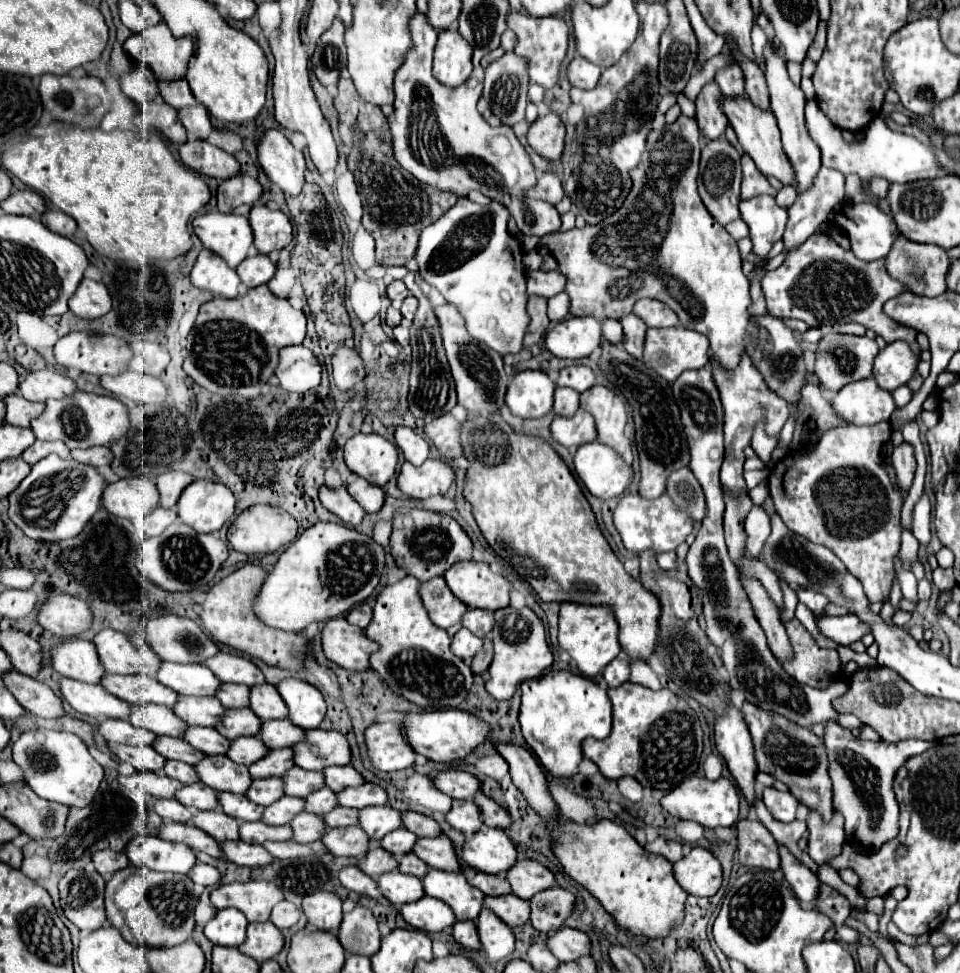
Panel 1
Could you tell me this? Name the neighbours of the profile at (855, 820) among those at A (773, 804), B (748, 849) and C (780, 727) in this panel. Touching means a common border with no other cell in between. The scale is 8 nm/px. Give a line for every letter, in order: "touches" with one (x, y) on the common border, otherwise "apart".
A: apart
B: apart
C: touches (828, 772)

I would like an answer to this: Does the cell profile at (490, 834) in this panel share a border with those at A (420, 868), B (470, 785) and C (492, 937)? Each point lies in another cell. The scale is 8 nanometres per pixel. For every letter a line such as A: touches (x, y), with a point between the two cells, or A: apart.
A: apart
B: apart
C: apart

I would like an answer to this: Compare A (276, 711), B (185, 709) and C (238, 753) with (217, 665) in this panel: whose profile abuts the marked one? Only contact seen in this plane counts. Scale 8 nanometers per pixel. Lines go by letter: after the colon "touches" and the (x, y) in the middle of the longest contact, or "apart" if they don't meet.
A: touches (259, 684)
B: apart
C: apart

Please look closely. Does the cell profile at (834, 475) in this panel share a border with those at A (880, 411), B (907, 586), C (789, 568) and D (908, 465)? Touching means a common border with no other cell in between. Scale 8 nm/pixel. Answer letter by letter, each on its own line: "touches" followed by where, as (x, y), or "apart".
A: touches (865, 425)
B: touches (894, 565)
C: touches (813, 542)
D: touches (896, 478)

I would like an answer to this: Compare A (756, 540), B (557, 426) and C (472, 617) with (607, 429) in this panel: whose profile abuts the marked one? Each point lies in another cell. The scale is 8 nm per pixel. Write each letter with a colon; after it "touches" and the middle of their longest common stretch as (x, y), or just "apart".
A: apart
B: touches (593, 420)
C: apart

